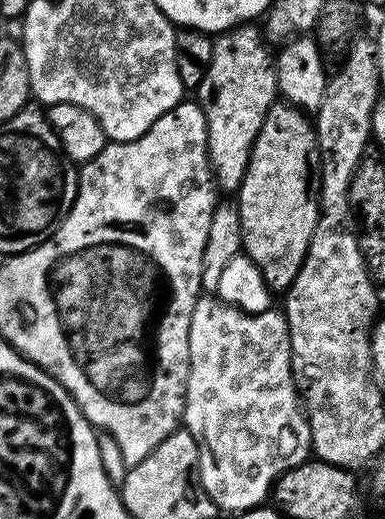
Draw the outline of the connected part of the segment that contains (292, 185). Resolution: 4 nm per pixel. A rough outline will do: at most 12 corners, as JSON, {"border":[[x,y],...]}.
{"border":[[276,101],[236,192],[241,250],[289,291],[320,214],[311,116]]}

